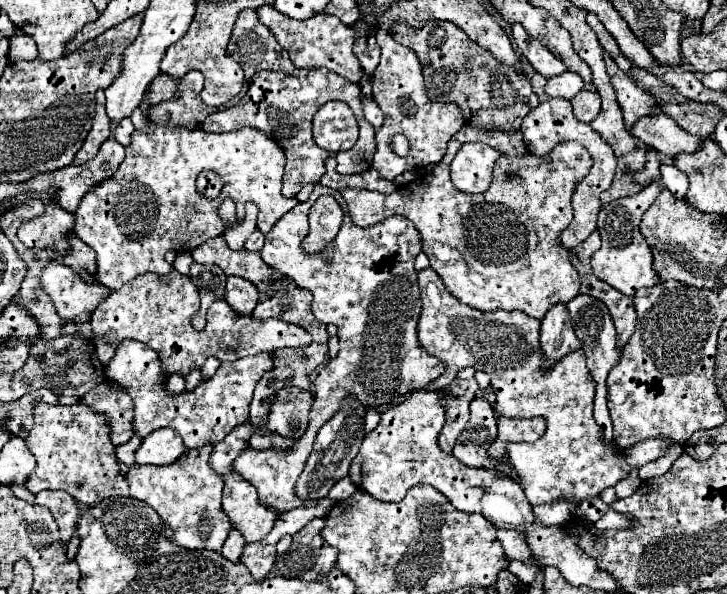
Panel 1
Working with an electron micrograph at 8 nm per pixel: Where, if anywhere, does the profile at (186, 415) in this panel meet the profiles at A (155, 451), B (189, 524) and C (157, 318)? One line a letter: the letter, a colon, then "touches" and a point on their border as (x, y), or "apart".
A: touches (173, 430)
B: touches (200, 447)
C: touches (142, 343)

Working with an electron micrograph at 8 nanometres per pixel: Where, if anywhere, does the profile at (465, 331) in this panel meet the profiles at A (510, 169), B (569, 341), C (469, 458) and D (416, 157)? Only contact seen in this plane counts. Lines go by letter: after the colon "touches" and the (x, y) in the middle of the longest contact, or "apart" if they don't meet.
A: touches (476, 308)
B: touches (543, 355)
C: touches (493, 409)
D: apart

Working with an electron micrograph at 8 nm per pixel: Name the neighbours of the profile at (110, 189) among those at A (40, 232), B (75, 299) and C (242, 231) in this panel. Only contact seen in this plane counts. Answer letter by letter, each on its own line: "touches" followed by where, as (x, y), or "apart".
A: touches (73, 223)
B: touches (104, 285)
C: touches (245, 212)

